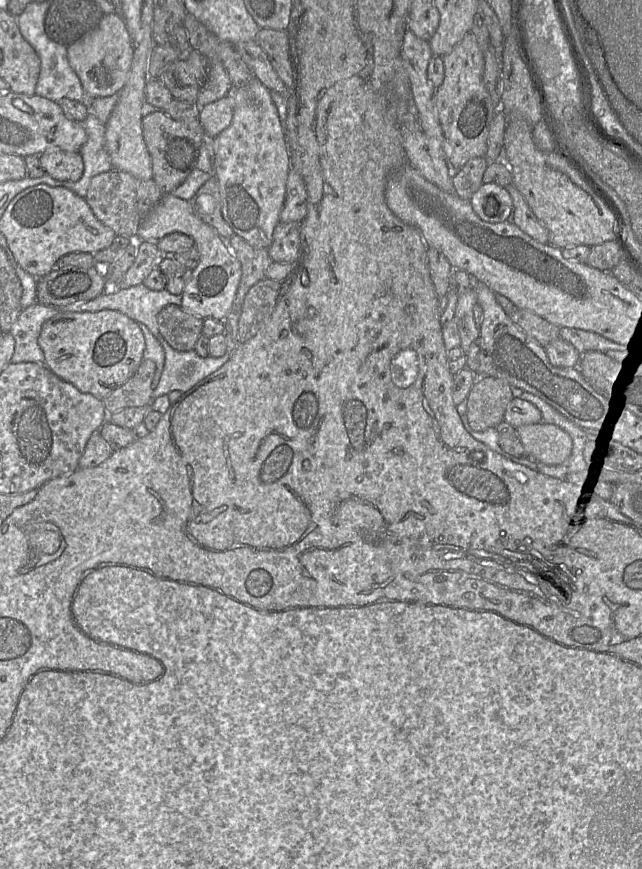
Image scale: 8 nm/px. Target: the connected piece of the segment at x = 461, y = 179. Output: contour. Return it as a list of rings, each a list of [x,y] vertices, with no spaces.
[[[475,157],[459,170],[453,171],[453,192],[460,198],[470,201],[472,195],[483,184],[482,178],[487,166],[484,157]]]

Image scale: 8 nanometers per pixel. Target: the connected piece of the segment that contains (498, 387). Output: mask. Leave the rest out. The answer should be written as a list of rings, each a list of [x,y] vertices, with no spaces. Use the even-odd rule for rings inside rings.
[[[488,376],[475,380],[466,400],[466,416],[474,431],[484,431],[504,421],[507,405],[513,399],[510,384]]]

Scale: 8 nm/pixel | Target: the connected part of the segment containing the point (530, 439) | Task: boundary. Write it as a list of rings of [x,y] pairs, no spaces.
[[[537,423],[516,428],[525,454],[545,465],[562,465],[572,453],[571,436],[553,424]]]

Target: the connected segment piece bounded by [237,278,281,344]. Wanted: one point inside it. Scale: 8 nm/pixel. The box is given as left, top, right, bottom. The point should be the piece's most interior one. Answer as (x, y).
(259, 302)

